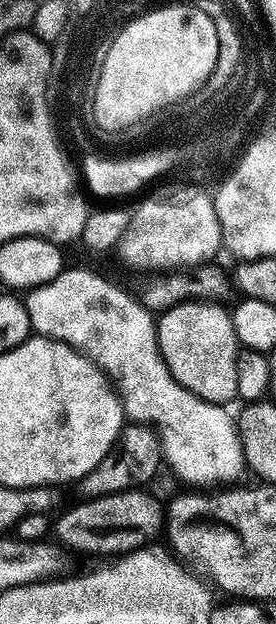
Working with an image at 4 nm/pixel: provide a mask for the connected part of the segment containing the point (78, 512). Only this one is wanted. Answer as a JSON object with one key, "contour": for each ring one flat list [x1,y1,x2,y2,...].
{"contour":[[145,489,116,491,110,495,100,495,94,499,82,498,74,507,66,506,51,523,51,535,66,552,78,551,81,555,105,555,101,557,120,557,130,551,142,550,156,535,163,531,163,503]]}

